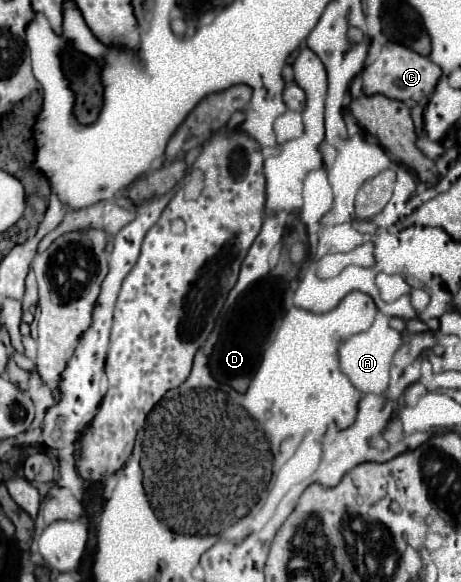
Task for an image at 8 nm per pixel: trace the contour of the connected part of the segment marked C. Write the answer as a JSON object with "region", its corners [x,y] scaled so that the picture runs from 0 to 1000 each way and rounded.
{"region":[[[839,74],[826,88],[826,95],[787,119],[787,156],[792,163],[835,163],[844,170],[861,174],[913,174],[922,167],[935,167],[944,156],[944,146],[957,136],[957,115],[944,112],[935,101],[874,81],[861,74]]]}

